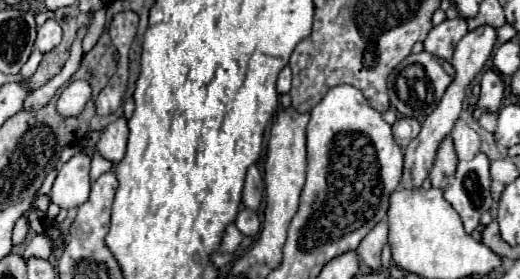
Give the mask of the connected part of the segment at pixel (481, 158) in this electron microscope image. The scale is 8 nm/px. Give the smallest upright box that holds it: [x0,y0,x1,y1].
[444,153,492,233]

